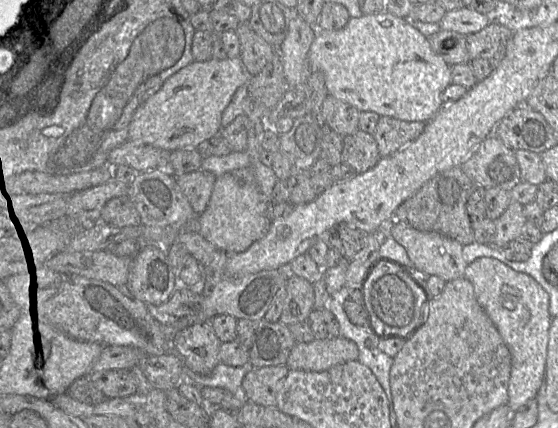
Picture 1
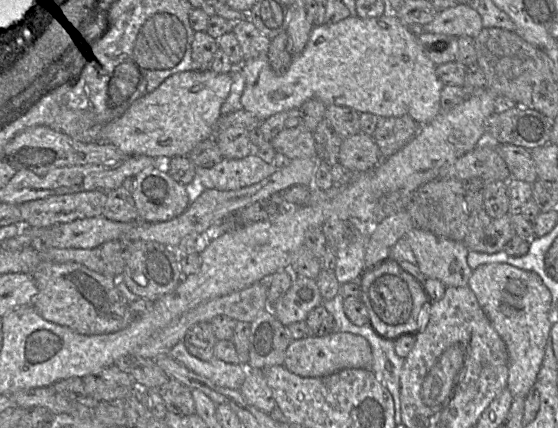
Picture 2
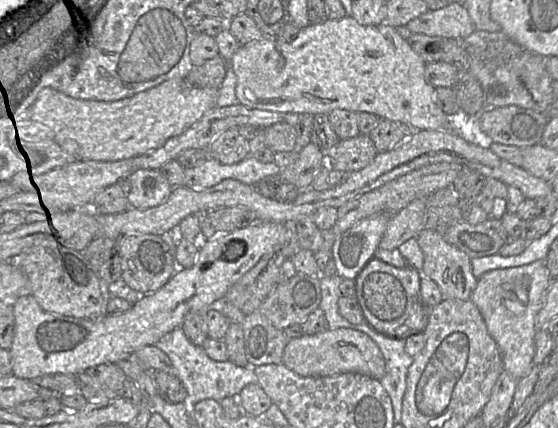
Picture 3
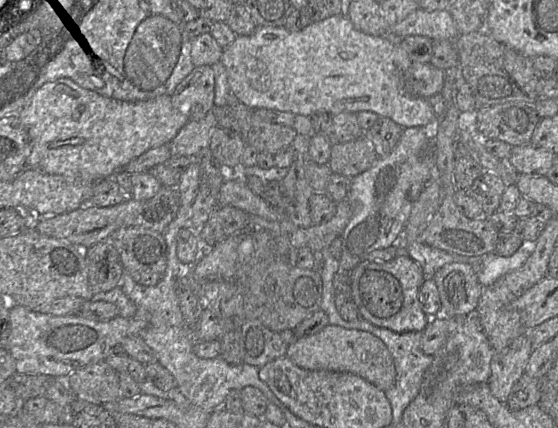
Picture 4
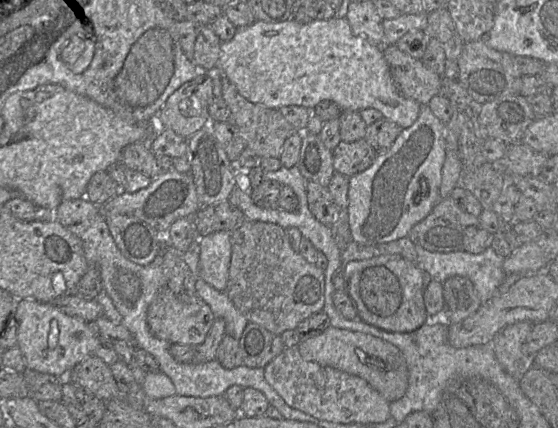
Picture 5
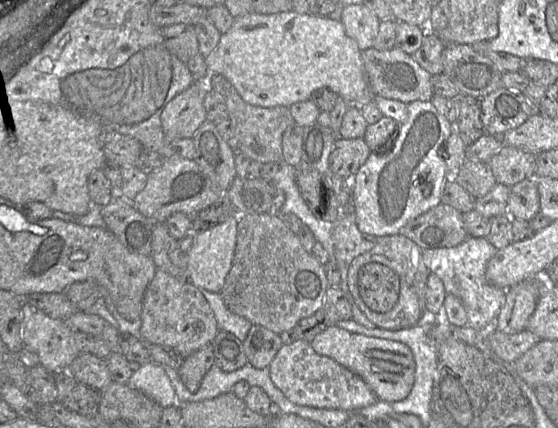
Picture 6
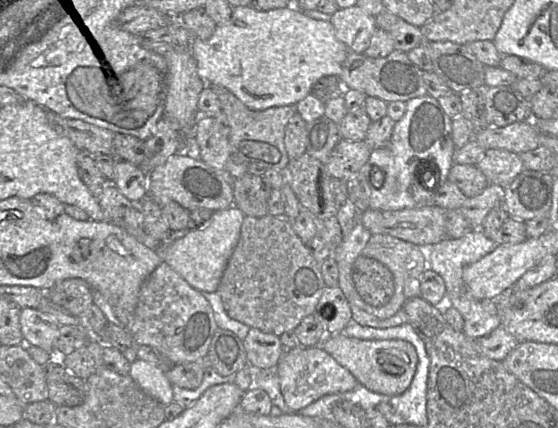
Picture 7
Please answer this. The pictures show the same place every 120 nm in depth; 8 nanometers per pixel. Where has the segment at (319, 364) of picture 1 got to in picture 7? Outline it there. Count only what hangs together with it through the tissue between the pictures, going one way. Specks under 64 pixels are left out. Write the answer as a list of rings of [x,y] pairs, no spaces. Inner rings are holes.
[[[336,333],[325,336],[316,346],[321,346],[364,387],[390,397],[400,395],[409,388],[417,369],[416,349],[404,340],[362,340]]]

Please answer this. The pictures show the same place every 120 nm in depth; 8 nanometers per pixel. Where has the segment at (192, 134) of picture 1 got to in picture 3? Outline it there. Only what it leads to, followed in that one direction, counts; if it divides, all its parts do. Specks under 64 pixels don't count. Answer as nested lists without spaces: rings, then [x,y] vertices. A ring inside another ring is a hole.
[[[177,78],[166,80],[155,87],[135,94],[132,97],[113,102],[75,99],[55,89],[47,88],[39,94],[34,105],[32,106],[32,118],[33,120],[48,127],[52,131],[56,142],[64,151],[71,155],[75,161],[116,162],[141,156],[162,147],[169,138],[177,136],[184,132],[187,128],[198,121],[207,111],[216,106],[217,97],[218,89],[216,88],[187,87],[184,84],[184,79]]]

